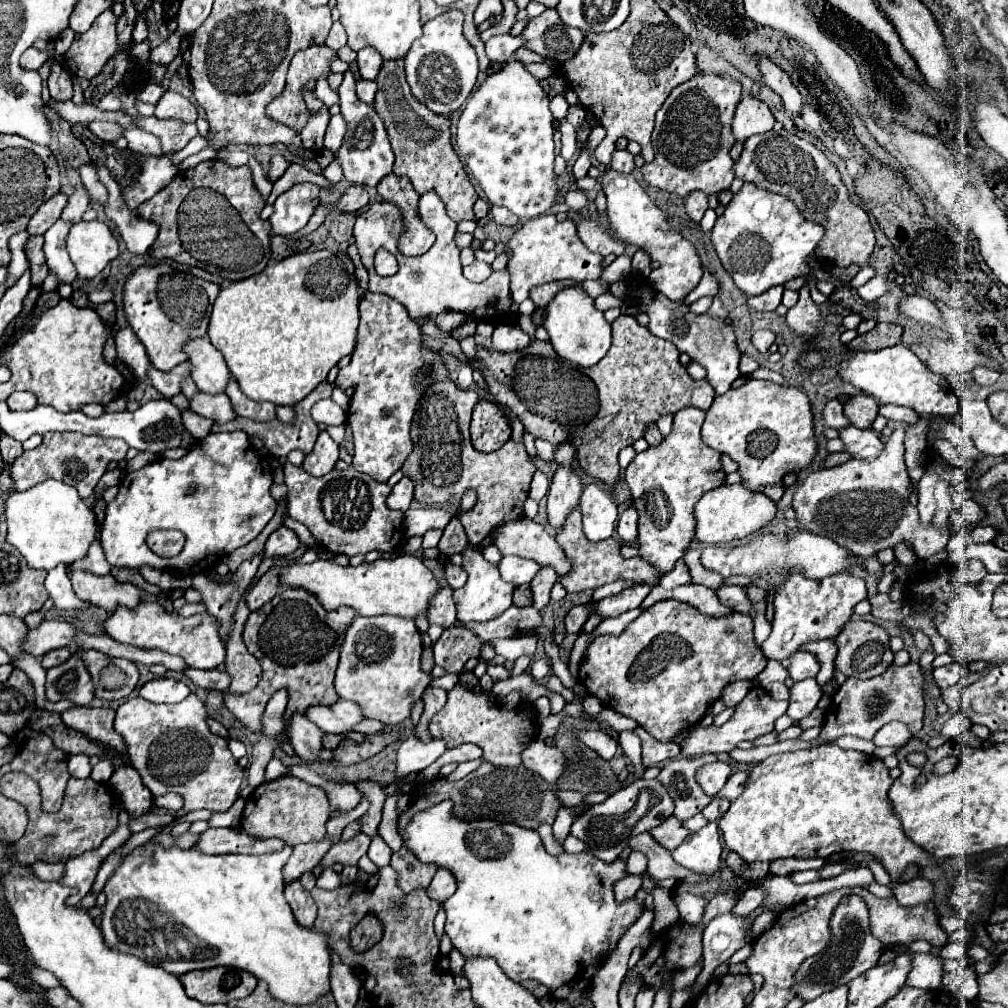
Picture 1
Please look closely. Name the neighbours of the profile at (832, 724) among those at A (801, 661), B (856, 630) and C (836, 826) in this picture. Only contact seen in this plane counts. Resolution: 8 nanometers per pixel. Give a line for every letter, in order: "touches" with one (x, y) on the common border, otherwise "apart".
A: apart
B: touches (872, 676)
C: touches (822, 744)

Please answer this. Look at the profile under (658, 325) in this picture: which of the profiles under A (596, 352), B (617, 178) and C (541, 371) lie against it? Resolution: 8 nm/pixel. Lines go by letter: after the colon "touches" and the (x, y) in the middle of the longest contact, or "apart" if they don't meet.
A: apart
B: touches (666, 296)
C: touches (664, 339)

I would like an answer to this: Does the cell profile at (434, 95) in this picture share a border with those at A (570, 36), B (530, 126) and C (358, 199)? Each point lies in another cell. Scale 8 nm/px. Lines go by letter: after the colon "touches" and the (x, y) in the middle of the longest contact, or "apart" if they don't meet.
A: apart
B: touches (467, 99)
C: apart

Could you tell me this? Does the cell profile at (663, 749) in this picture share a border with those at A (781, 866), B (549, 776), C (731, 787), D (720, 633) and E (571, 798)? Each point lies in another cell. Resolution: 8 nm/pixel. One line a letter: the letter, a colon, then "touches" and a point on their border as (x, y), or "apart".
A: apart
B: apart
C: apart
D: touches (654, 736)
E: apart

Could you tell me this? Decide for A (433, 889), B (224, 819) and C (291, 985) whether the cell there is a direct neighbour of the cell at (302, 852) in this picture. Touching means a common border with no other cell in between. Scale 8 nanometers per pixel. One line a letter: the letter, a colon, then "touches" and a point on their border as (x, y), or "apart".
A: apart
B: apart
C: touches (283, 867)

